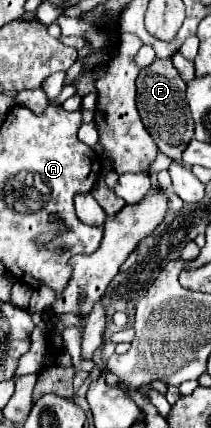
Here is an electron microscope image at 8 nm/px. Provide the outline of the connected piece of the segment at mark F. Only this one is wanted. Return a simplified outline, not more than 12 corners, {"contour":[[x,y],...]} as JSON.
{"contour":[[171,60],[137,76],[137,110],[159,152],[181,162],[193,138]]}

